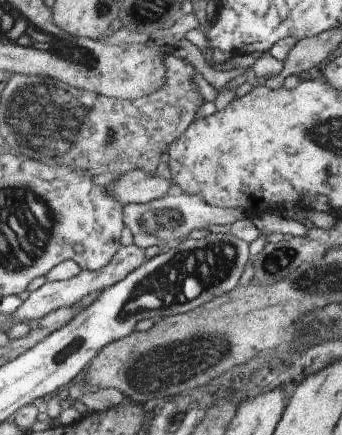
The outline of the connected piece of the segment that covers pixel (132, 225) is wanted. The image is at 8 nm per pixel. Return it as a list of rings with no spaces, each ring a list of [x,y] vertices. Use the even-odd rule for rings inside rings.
[[[183,191],[171,192],[164,198],[147,203],[124,205],[124,222],[133,234],[133,242],[144,249],[165,245],[160,249],[162,252],[188,238],[194,229],[230,224],[245,217],[240,208],[232,210],[211,206],[200,194],[187,194]]]

